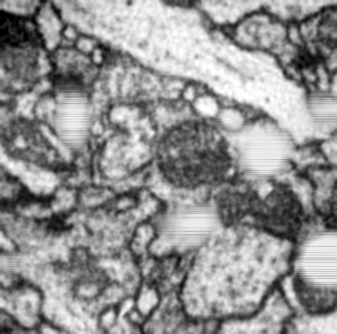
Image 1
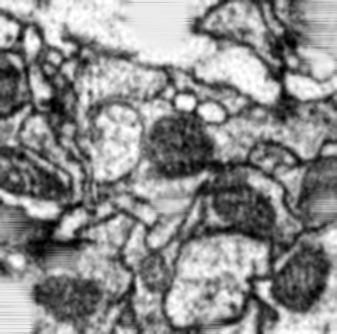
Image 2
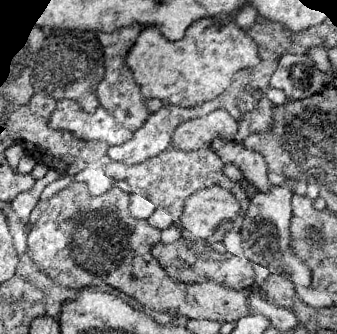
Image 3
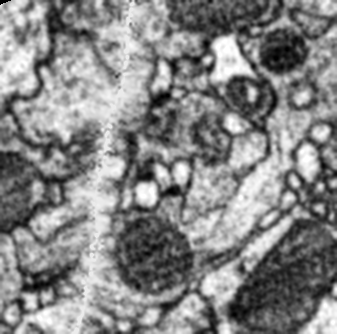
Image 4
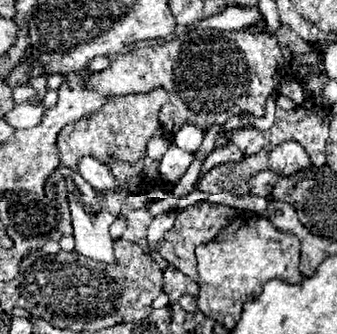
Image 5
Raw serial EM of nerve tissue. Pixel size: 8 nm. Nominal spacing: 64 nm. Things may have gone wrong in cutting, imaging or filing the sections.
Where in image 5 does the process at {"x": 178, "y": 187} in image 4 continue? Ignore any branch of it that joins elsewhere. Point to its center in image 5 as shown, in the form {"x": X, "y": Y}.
{"x": 160, "y": 144}

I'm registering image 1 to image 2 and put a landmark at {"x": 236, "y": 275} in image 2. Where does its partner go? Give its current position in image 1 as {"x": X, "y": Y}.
{"x": 259, "y": 269}

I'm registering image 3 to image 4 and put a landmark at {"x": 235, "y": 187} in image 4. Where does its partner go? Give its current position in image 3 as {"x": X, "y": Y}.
{"x": 198, "y": 276}

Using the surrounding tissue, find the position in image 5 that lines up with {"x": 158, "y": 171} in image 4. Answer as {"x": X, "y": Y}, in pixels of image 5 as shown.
{"x": 172, "y": 149}

